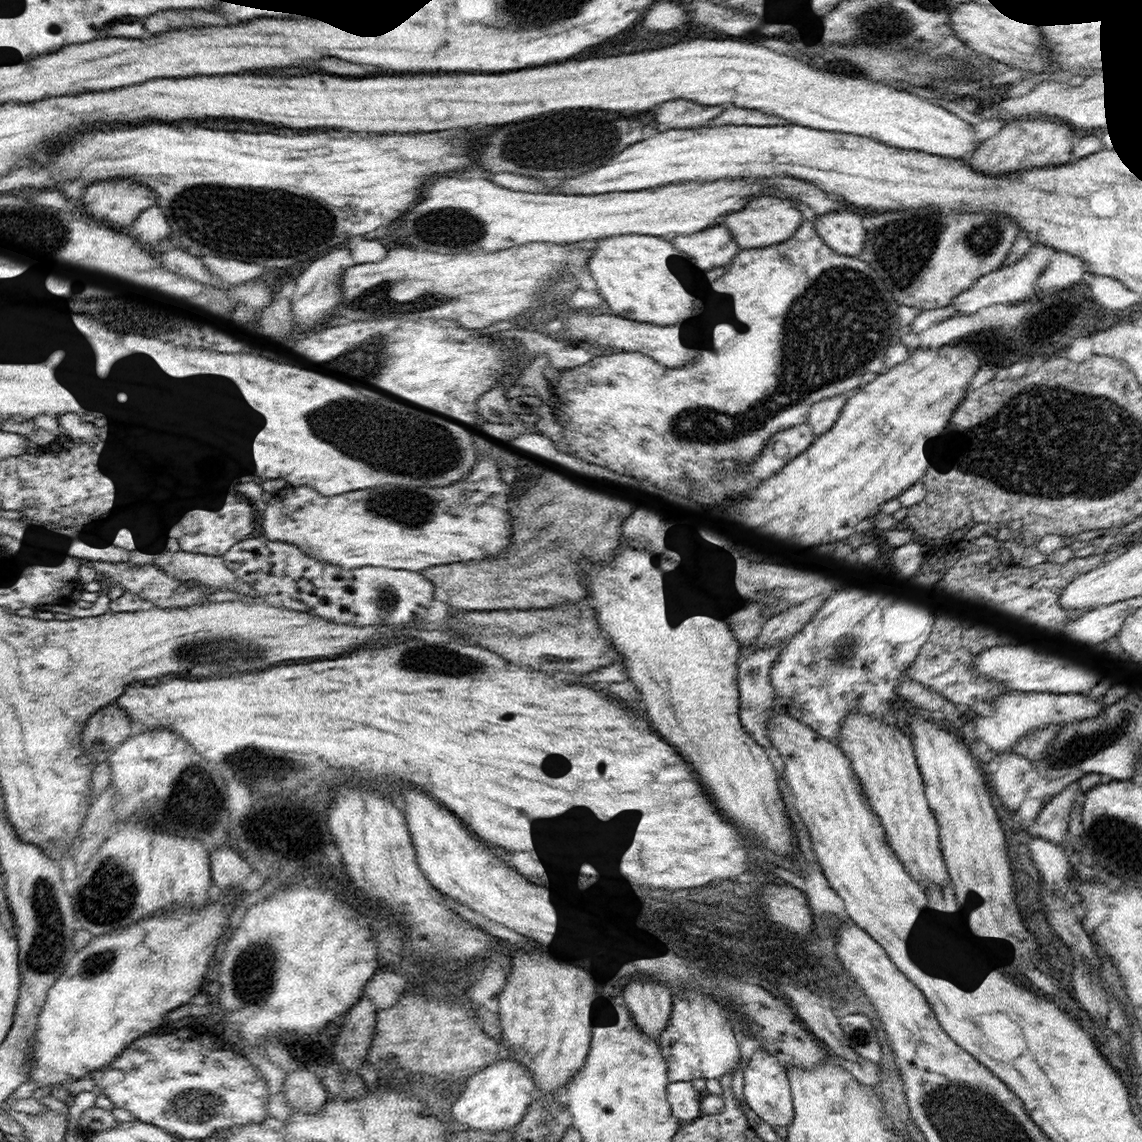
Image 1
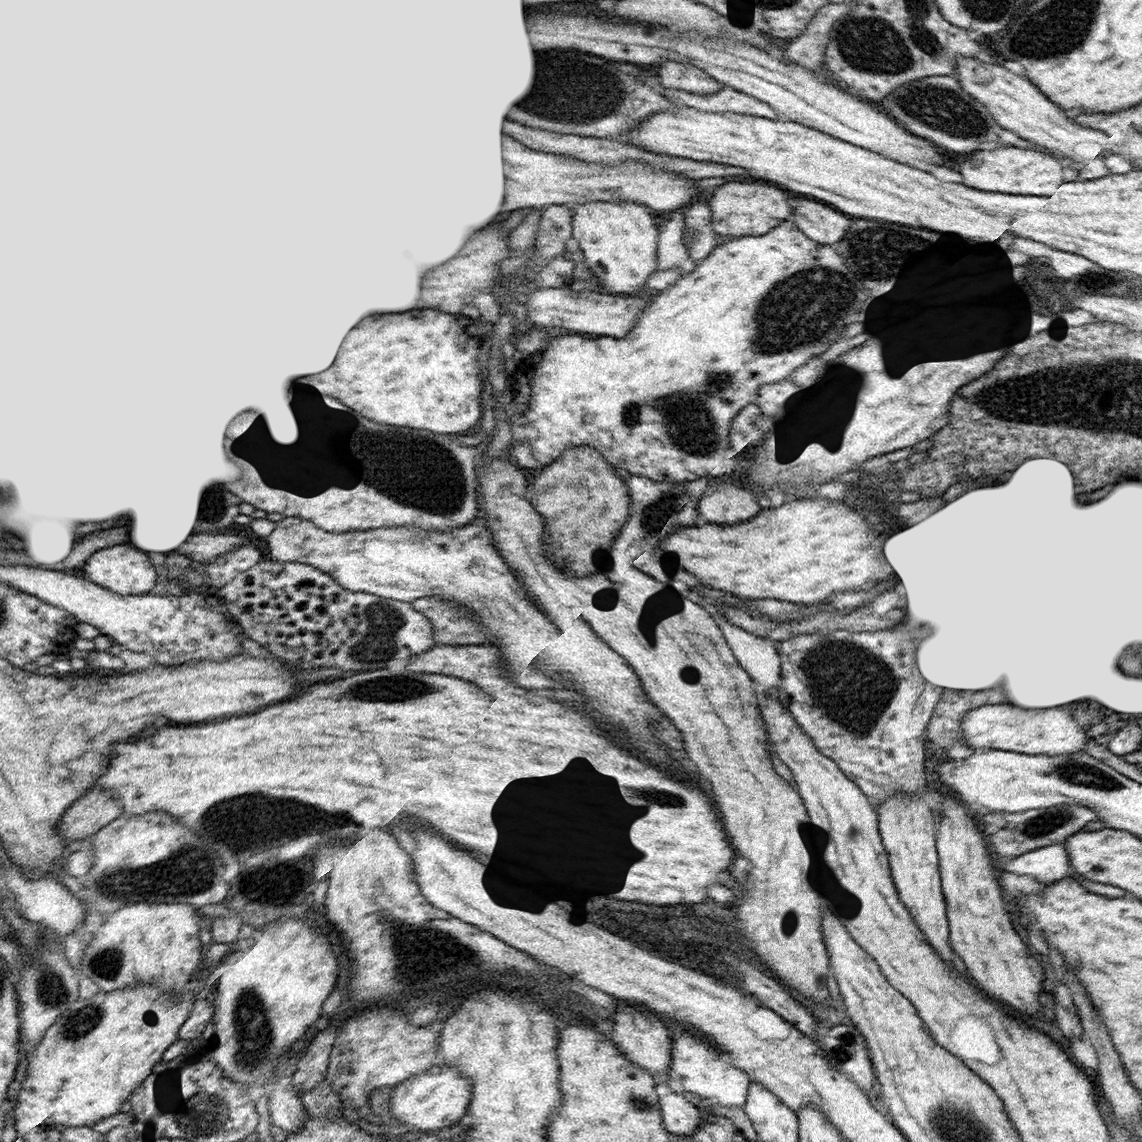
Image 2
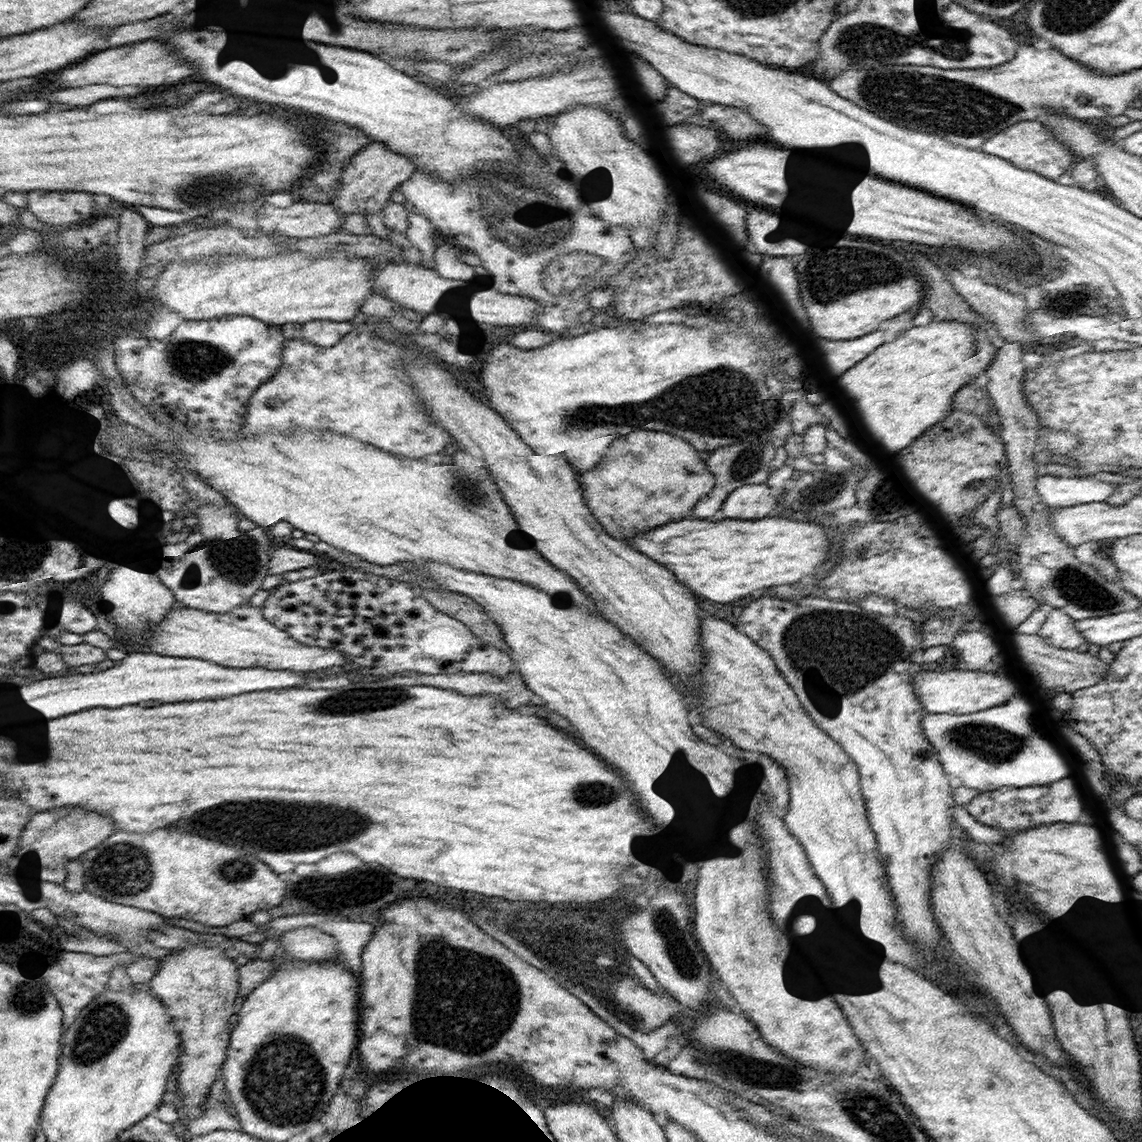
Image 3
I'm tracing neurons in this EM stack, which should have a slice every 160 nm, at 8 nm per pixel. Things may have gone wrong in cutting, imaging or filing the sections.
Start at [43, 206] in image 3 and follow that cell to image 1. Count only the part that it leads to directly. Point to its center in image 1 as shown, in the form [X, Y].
[122, 203]

